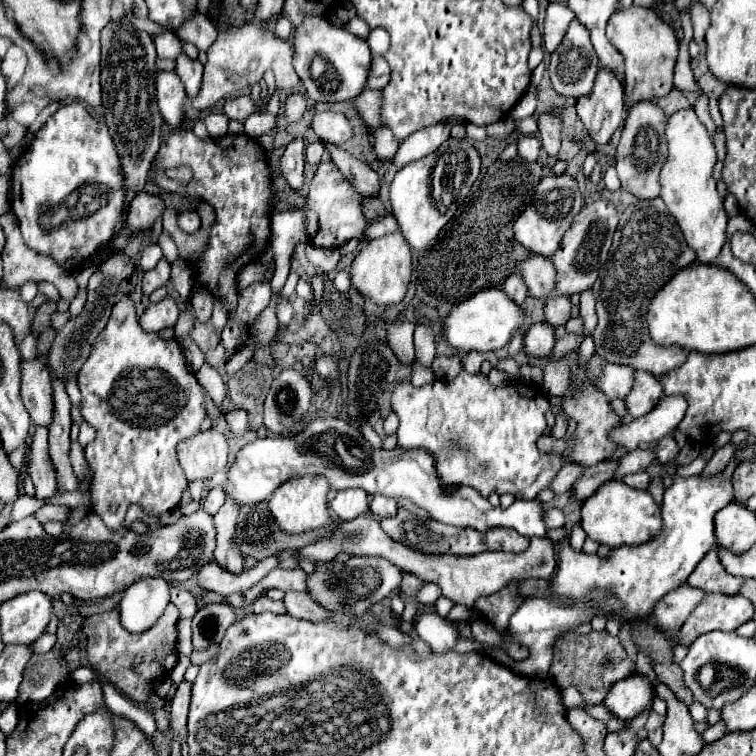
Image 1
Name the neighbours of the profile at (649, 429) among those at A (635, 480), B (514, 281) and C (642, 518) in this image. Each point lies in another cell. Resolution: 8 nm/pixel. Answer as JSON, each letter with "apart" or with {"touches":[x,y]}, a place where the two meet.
{"A":"apart","B":"apart","C":"apart"}

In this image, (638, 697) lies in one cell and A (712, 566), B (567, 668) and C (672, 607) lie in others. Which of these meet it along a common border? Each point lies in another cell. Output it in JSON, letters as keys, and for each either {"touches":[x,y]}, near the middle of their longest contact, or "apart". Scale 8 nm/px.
{"A":"apart","B":{"touches":[613,683]},"C":"apart"}

